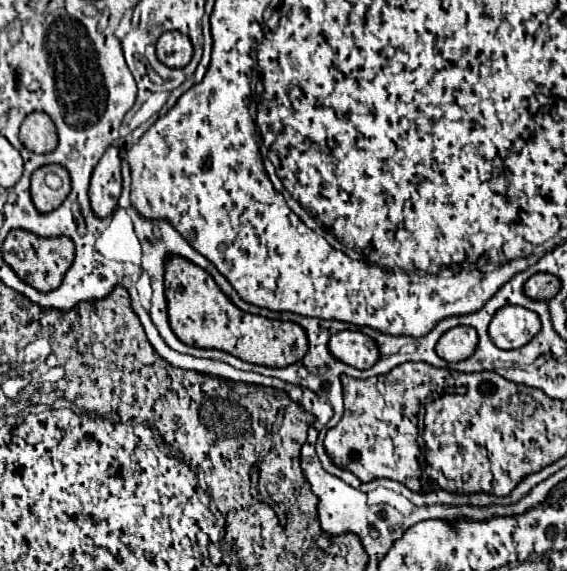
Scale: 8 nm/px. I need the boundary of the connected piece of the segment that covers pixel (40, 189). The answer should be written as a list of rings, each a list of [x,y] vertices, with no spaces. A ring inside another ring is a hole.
[[[45,165],[45,167],[37,169],[31,177],[31,199],[39,213],[49,213],[49,211],[57,209],[65,201],[69,191],[71,191],[71,179],[69,179],[67,169],[63,169],[61,165]],[[47,173],[57,173],[63,179],[63,185],[57,191],[53,191],[45,185]]]

